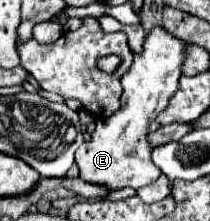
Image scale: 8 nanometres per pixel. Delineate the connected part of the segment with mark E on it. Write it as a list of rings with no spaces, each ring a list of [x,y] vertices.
[[[153,26],[149,30],[149,34],[145,36],[145,42],[143,42],[143,50],[133,54],[133,62],[131,62],[129,70],[121,76],[121,86],[123,86],[121,110],[117,110],[111,118],[107,118],[105,126],[99,126],[99,122],[97,122],[91,142],[83,142],[75,154],[75,162],[79,166],[81,180],[91,182],[91,184],[105,184],[109,190],[117,190],[117,188],[125,188],[125,186],[141,188],[141,186],[153,184],[161,176],[161,170],[151,160],[153,148],[147,142],[147,132],[149,132],[147,126],[153,122],[155,114],[159,114],[167,106],[171,94],[177,90],[179,78],[181,78],[181,68],[187,58],[187,48],[189,48],[189,44],[185,40],[173,36],[171,32],[167,32],[161,26]]]

